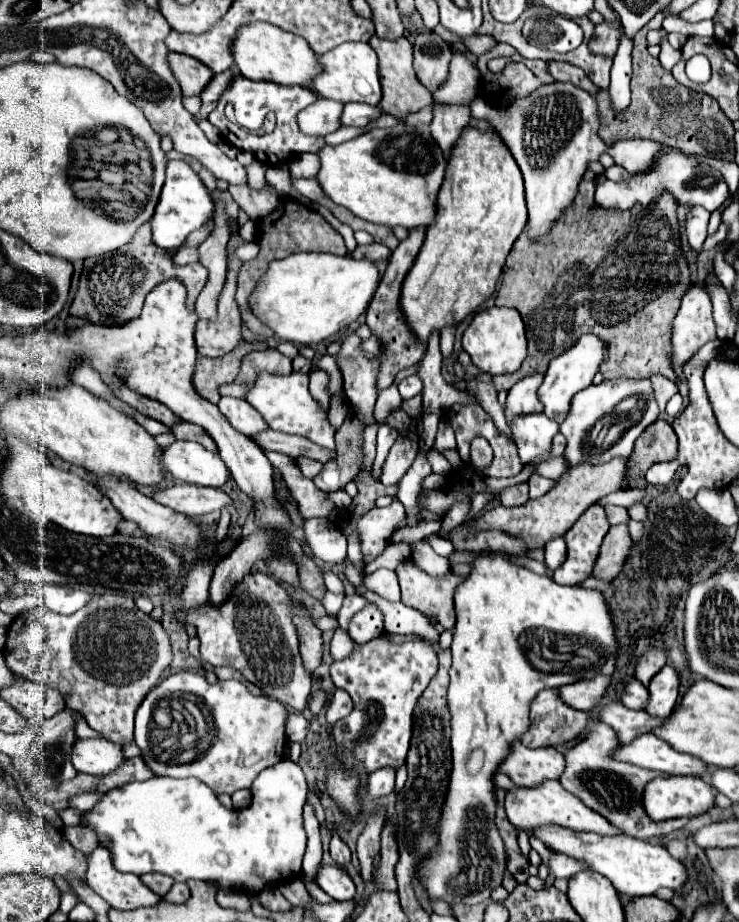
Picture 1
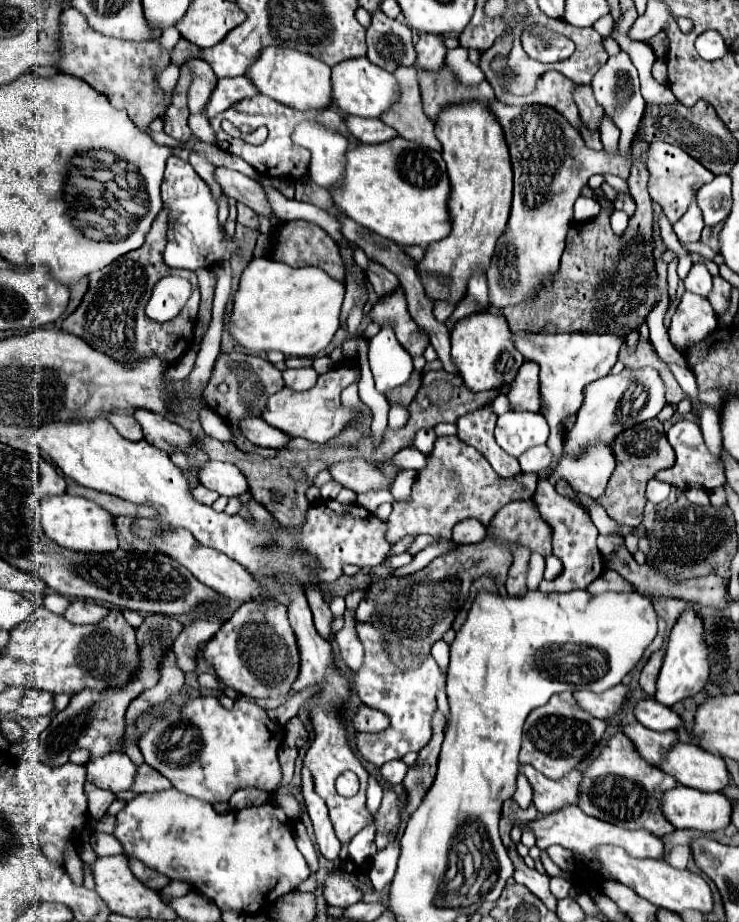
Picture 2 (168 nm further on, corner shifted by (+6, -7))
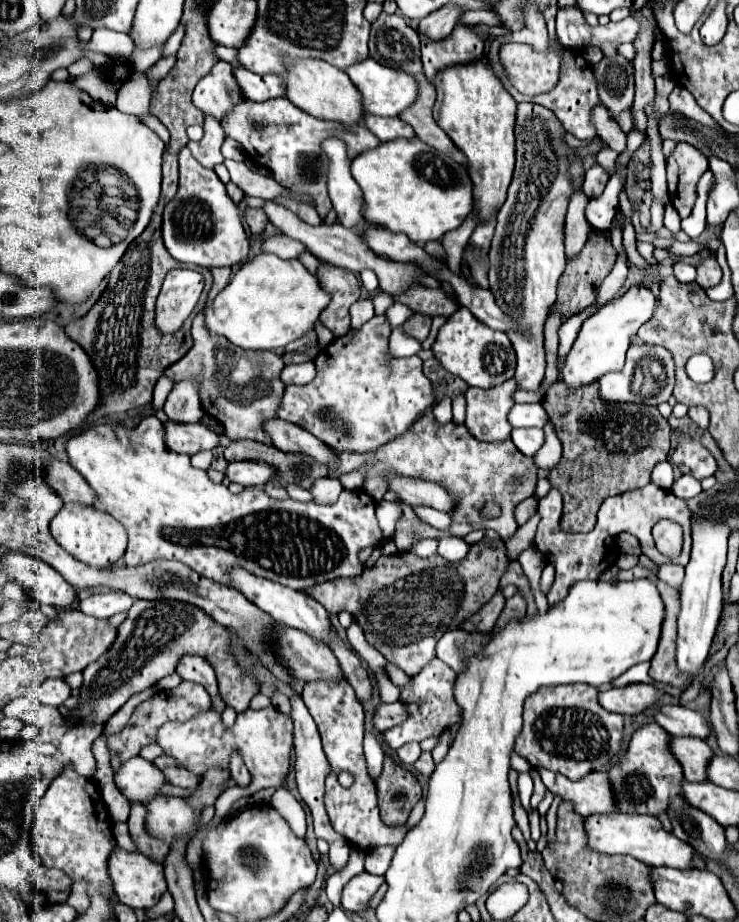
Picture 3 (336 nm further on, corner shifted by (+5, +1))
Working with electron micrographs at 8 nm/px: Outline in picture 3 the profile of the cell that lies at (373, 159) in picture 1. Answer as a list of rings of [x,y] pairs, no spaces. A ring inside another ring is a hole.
[[[419,137],[395,139],[381,143],[377,149],[359,153],[351,163],[351,173],[363,191],[363,217],[367,223],[387,227],[395,233],[405,233],[413,243],[427,243],[441,239],[447,231],[457,229],[471,213],[471,179],[461,163],[455,163],[445,153],[429,147]]]

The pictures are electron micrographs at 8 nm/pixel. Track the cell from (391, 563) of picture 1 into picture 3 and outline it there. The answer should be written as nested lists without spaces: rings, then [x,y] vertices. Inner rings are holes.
[[[423,539],[417,545],[413,545],[409,549],[409,553],[417,555],[417,557],[429,557],[429,555],[437,553],[437,539]]]

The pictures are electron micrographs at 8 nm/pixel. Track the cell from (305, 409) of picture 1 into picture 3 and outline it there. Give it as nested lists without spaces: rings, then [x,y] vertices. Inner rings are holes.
[[[373,317],[361,329],[351,329],[347,335],[337,337],[331,345],[319,351],[319,357],[315,359],[317,365],[315,381],[301,387],[299,385],[285,387],[277,415],[289,423],[307,429],[309,433],[313,433],[317,439],[337,449],[339,453],[375,451],[385,441],[391,441],[393,437],[405,433],[433,405],[433,391],[431,391],[431,381],[421,371],[421,363],[423,363],[421,357],[413,355],[403,359],[391,359],[387,355],[389,335],[391,329],[385,317]]]

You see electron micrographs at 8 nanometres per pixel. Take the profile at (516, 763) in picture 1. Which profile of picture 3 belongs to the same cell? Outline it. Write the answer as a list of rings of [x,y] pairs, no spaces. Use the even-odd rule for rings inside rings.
[[[537,769],[545,787],[571,803],[583,817],[589,813],[613,813],[613,793],[609,793],[609,779],[605,771],[591,771],[585,777],[571,781],[565,775],[557,775],[547,769]]]

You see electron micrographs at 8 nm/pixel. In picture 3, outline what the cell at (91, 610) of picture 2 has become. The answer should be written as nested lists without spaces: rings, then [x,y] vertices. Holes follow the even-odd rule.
[[[105,591],[105,593],[93,593],[87,599],[81,599],[77,609],[97,619],[109,619],[119,611],[129,611],[131,605],[133,605],[133,599],[129,595]]]

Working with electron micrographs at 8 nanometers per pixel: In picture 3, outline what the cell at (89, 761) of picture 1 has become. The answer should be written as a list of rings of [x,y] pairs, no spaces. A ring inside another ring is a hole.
[[[137,755],[121,763],[119,771],[113,775],[113,781],[129,801],[145,803],[149,797],[157,797],[157,793],[161,793],[165,777],[155,769],[155,765]]]

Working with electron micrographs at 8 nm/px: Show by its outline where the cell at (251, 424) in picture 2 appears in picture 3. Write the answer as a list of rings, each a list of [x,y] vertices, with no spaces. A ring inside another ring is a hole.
[[[273,417],[263,423],[263,431],[271,437],[273,445],[285,453],[307,453],[319,463],[327,465],[329,469],[337,467],[337,455],[325,443],[321,443],[317,437],[313,437],[299,425]]]

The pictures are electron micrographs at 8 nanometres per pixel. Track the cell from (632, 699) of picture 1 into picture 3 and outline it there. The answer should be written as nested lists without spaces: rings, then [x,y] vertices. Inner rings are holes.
[[[663,705],[655,709],[655,723],[659,723],[667,733],[701,737],[701,739],[709,735],[707,721],[699,713],[681,705]]]

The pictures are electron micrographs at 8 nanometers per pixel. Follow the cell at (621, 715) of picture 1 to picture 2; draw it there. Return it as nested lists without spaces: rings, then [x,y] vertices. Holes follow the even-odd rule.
[[[632,723],[632,725],[624,727],[624,733],[634,741],[640,755],[652,765],[656,765],[656,761],[660,761],[660,757],[664,757],[664,749],[672,749],[672,745],[676,745],[676,741],[680,741],[676,731],[660,733],[660,731],[644,729],[644,725],[640,725],[640,723]]]

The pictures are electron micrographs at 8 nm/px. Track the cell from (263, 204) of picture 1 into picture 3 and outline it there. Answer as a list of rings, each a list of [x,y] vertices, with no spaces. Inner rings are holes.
[[[253,207],[245,209],[245,221],[247,221],[253,235],[261,235],[267,225],[267,217],[265,217],[263,209],[253,209]]]

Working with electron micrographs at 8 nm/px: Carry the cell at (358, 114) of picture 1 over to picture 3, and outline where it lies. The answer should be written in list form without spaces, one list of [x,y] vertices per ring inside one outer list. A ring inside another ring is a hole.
[[[371,113],[363,115],[363,125],[375,135],[379,137],[379,141],[391,141],[397,137],[413,137],[415,131],[411,125],[407,125],[405,121],[401,121],[399,117],[373,117]]]

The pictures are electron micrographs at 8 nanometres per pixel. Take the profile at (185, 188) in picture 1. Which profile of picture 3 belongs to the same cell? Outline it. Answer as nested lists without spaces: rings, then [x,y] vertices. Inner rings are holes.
[[[183,147],[177,157],[179,157],[179,191],[177,197],[173,197],[169,205],[165,205],[165,213],[163,213],[163,241],[167,251],[171,253],[173,259],[181,263],[187,265],[193,263],[207,269],[231,267],[235,263],[241,263],[249,253],[249,237],[243,229],[237,205],[233,205],[229,201],[229,195],[225,193],[225,185],[219,181],[213,169],[205,169],[203,165],[197,165],[197,161],[193,161],[193,155],[189,153],[187,147]]]

